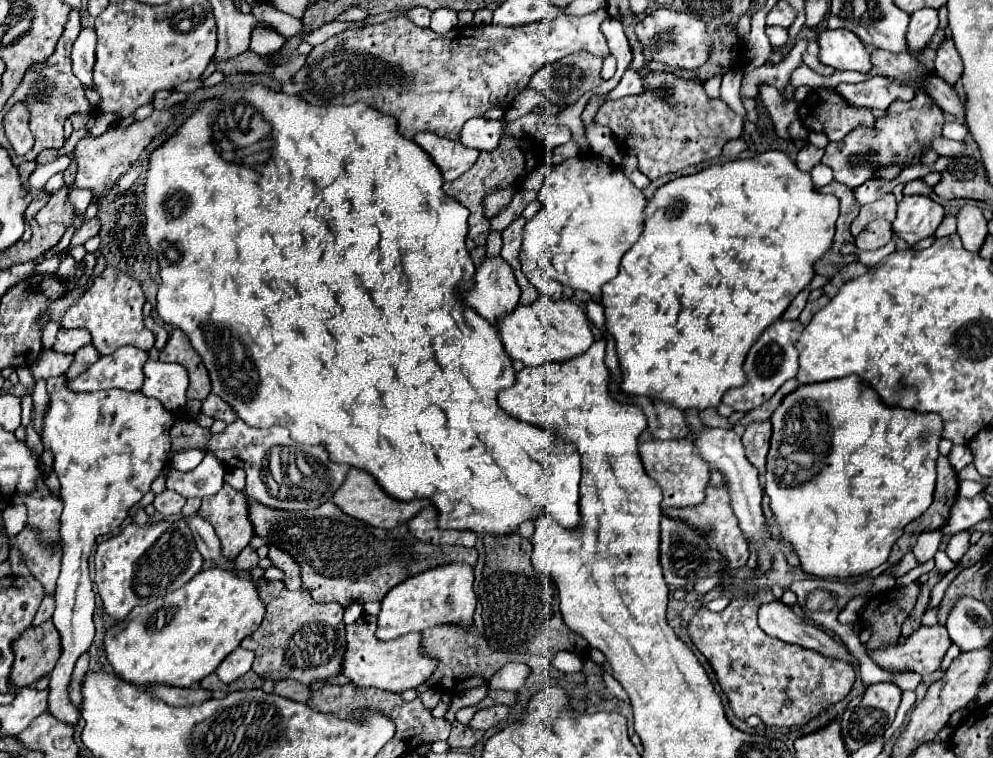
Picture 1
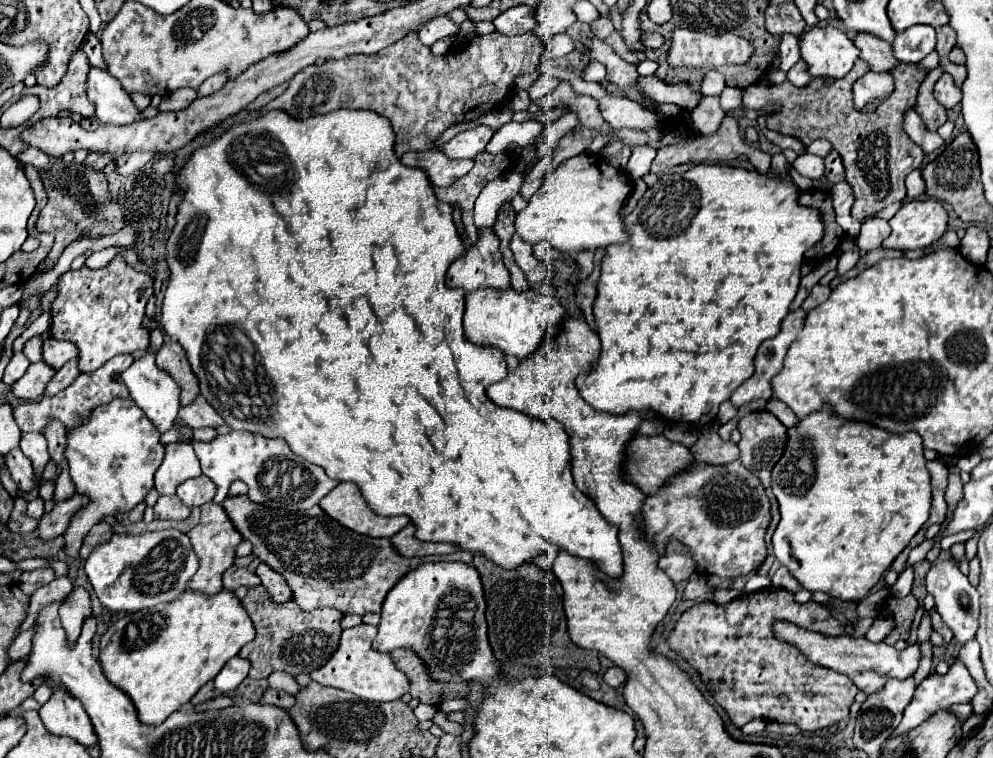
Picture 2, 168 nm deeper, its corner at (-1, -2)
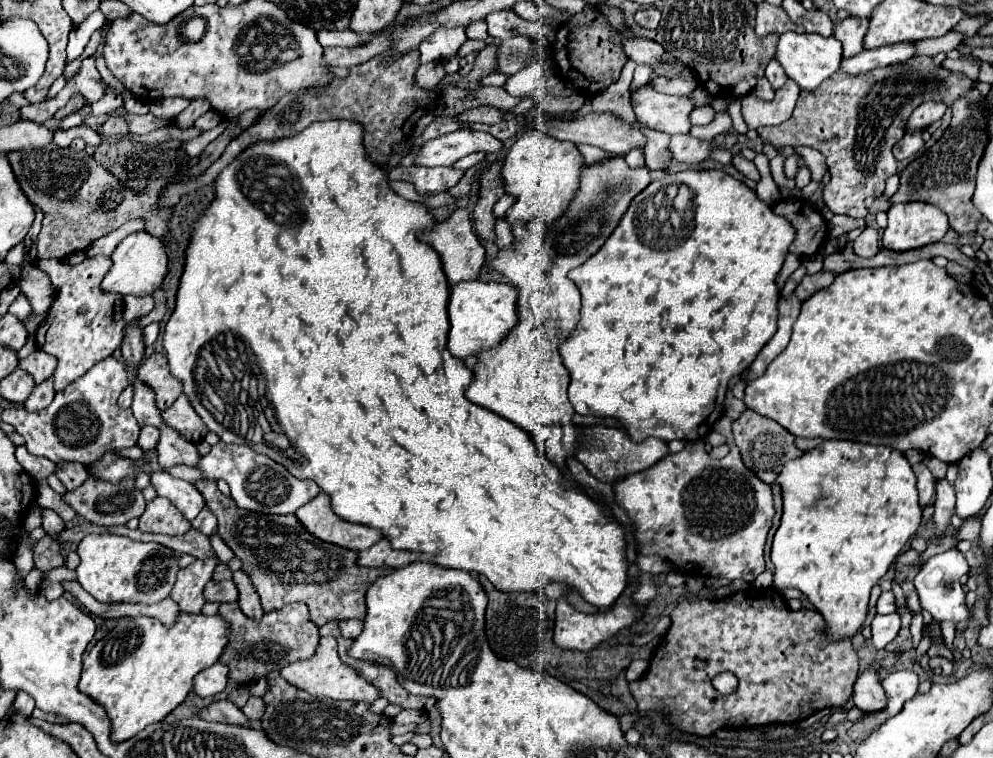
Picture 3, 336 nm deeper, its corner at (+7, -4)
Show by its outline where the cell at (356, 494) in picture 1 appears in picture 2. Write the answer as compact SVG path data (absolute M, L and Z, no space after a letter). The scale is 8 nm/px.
M338 483L318 505L334 521L366 537L392 537L410 523L410 519L402 515L378 517L350 483Z

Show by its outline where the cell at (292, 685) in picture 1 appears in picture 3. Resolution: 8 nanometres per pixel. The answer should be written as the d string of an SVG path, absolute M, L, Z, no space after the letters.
M250 697L242 711L244 711L244 715L246 715L248 719L258 721L258 719L262 717L262 711L266 711L266 703L264 703L262 697Z

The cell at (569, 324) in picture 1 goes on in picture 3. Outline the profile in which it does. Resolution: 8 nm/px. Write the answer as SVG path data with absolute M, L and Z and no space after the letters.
M464 281L450 287L448 349L464 359L494 349L518 323L518 289L496 281Z

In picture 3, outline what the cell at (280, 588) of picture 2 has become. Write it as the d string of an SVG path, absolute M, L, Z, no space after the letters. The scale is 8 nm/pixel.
M234 571L234 581L236 581L238 591L240 591L238 603L240 603L242 611L244 611L248 617L260 619L260 617L264 615L264 609L262 609L262 603L260 603L260 599L258 599L258 593L254 591L254 585L250 583L250 577L248 577L244 571Z

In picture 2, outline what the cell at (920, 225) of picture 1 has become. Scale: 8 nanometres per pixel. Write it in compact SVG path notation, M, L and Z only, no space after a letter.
M910 201L890 219L892 233L884 239L886 249L924 249L938 241L948 229L948 213L940 201Z

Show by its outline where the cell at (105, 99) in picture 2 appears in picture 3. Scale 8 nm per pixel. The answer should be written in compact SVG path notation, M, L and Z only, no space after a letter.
M126 113L122 115L128 123L128 129L130 133L150 133L154 129L160 129L166 125L166 119L158 119L154 117L152 113L146 113L146 115L134 115L134 113Z

